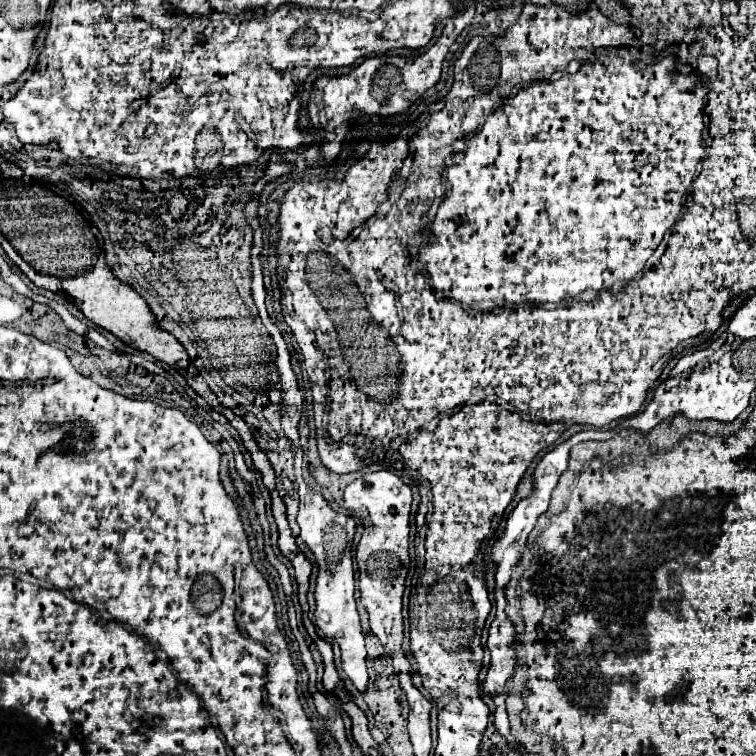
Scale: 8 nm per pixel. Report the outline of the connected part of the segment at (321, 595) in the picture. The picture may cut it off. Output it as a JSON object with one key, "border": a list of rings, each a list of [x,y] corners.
{"border":[[[281,416],[283,431],[290,442],[293,443],[295,453],[294,469],[297,476],[298,495],[300,498],[299,514],[297,522],[301,528],[301,538],[307,544],[307,548],[313,552],[319,572],[317,572],[317,586],[315,586],[315,618],[317,626],[323,634],[337,640],[341,648],[341,668],[353,682],[353,686],[365,694],[367,692],[367,668],[365,668],[365,636],[361,632],[359,614],[355,606],[355,580],[353,580],[353,566],[351,566],[351,544],[355,534],[355,520],[347,514],[335,512],[319,494],[314,493],[308,485],[302,481],[303,452],[299,448],[299,416]]]}

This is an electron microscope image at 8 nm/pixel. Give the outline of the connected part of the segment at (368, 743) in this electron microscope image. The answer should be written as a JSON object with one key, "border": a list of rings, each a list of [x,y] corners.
{"border":[[[351,710],[349,712],[349,718],[351,718],[351,722],[353,722],[353,736],[355,736],[355,742],[357,742],[357,746],[361,748],[361,752],[363,754],[367,754],[367,750],[369,748],[375,748],[377,746],[377,742],[371,738],[371,734],[369,734],[369,728],[367,728],[367,718],[365,718],[365,714],[363,714],[363,710]]]}

